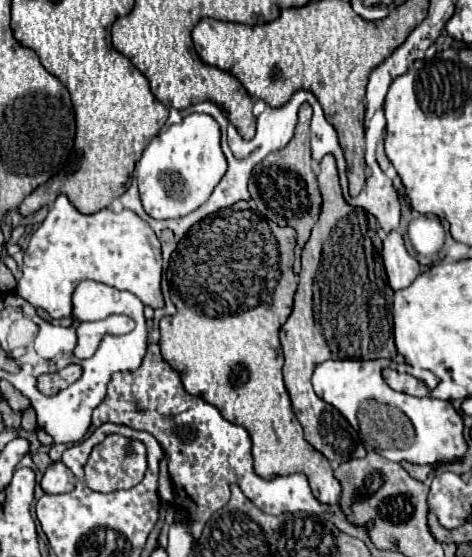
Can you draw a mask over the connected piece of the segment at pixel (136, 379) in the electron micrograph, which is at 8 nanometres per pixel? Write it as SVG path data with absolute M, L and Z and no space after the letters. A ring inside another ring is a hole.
M156 343L148 345L148 353L142 359L142 365L134 373L118 373L114 381L108 385L108 395L102 405L93 411L92 423L88 431L91 435L102 423L126 425L132 429L146 431L156 437L164 453L168 455L168 471L174 485L174 501L170 503L176 511L186 511L186 519L190 523L190 533L194 541L200 539L206 521L228 503L228 485L236 483L244 491L244 495L264 513L280 515L280 513L326 513L340 511L336 507L320 505L320 501L312 495L308 479L302 473L288 475L284 479L262 479L252 469L252 453L250 453L250 435L246 429L228 423L218 409L206 403L200 397L192 397L184 391L178 373L162 361L160 347Z

